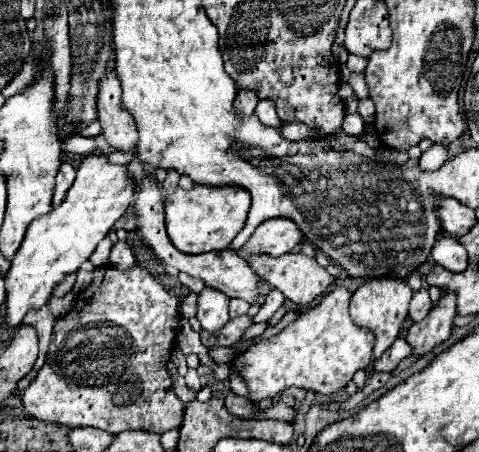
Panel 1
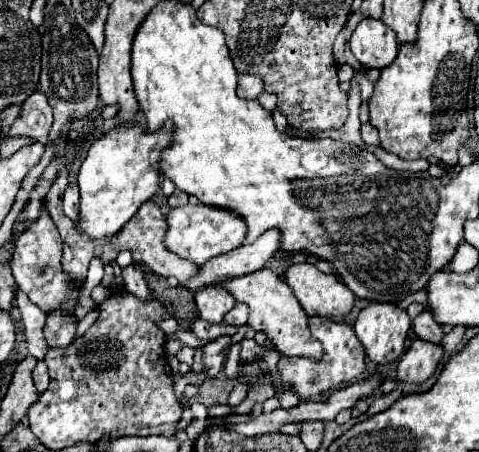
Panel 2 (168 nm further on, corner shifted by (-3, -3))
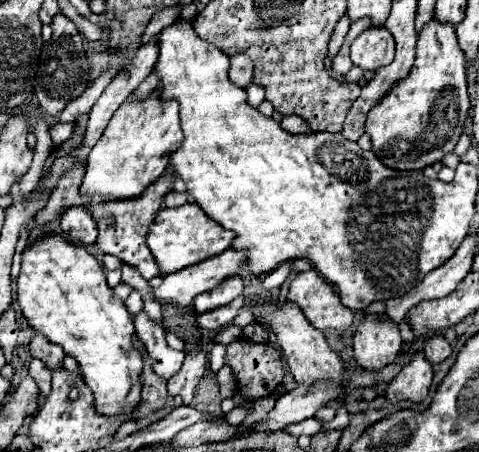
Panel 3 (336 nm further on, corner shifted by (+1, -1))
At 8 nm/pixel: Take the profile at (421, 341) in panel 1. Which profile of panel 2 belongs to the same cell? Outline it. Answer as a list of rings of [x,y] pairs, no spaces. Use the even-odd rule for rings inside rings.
[[[416,339],[398,363],[398,381],[426,381],[434,373],[442,353],[440,343]]]

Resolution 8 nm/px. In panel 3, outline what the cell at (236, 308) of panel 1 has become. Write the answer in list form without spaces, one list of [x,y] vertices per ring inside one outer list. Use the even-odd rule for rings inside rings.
[[[236,297],[232,303],[218,307],[214,311],[206,311],[202,315],[198,315],[198,325],[204,331],[212,331],[212,329],[222,329],[226,325],[232,323],[232,319],[238,315],[238,311],[244,307],[244,297]]]

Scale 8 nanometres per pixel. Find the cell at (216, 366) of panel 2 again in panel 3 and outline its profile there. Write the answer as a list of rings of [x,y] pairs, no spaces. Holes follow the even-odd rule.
[[[204,351],[188,353],[182,369],[168,381],[168,393],[180,395],[184,405],[190,405],[190,401],[194,397],[194,389],[196,389],[198,381],[202,379],[206,367],[208,367],[208,359],[206,359]]]

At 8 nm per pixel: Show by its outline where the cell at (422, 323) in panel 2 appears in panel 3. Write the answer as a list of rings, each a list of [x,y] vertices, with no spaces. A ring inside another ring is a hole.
[[[436,333],[434,337],[430,337],[430,339],[424,343],[424,357],[426,357],[432,365],[442,363],[442,361],[448,359],[450,355],[452,355],[452,347],[450,347],[450,343],[444,339],[442,333]]]

